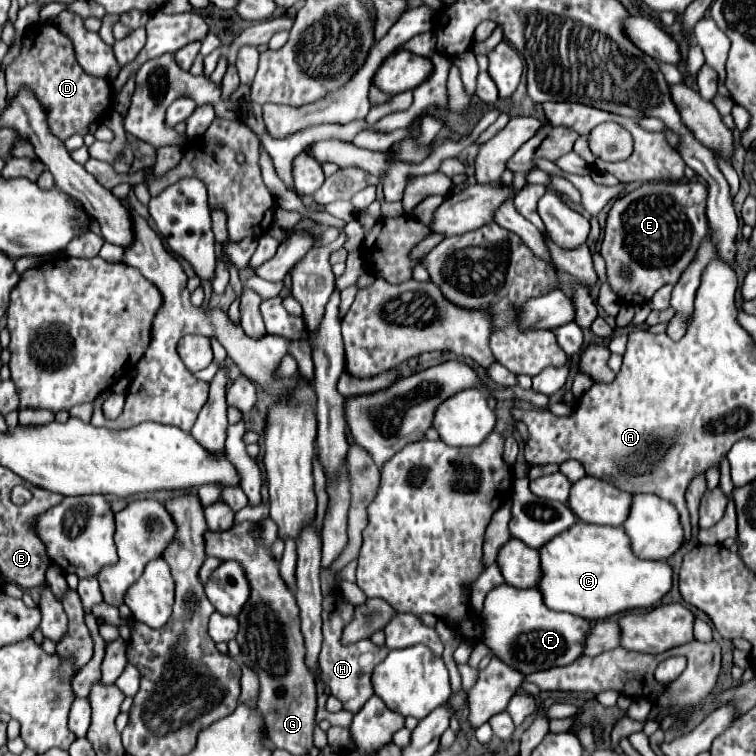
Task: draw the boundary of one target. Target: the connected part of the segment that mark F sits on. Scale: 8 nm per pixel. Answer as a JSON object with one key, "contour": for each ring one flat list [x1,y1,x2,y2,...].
{"contour":[[507,583,493,587,485,595,481,619,483,627,487,627,481,643,485,643,495,657,523,675,573,663,577,657,581,657,583,639,589,631,587,619,547,609,541,593,535,587,517,589]]}

